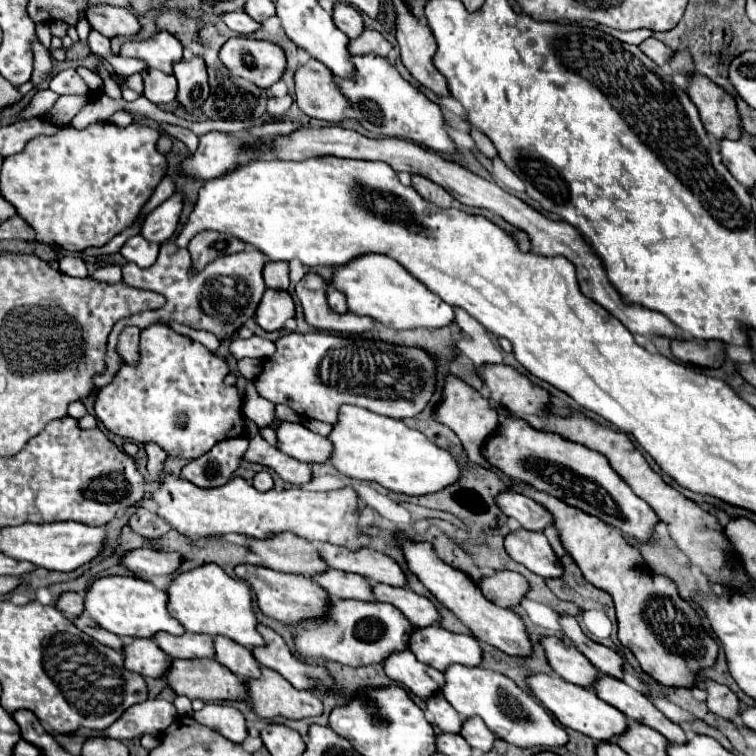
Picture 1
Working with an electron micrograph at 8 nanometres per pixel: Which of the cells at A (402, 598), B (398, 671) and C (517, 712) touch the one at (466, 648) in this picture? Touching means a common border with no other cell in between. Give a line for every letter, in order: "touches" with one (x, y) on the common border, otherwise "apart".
A: touches (426, 626)
B: touches (423, 662)
C: touches (460, 664)

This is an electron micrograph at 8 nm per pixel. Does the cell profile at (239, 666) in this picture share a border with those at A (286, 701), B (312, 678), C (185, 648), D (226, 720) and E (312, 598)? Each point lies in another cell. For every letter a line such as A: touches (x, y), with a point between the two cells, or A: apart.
A: touches (257, 677)
B: touches (255, 658)
C: touches (213, 647)
D: apart
E: apart

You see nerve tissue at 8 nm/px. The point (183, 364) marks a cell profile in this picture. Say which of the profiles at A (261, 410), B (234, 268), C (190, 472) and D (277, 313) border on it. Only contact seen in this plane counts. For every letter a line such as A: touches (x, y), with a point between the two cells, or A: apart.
A: touches (241, 406)
B: touches (113, 377)
C: touches (213, 446)
D: apart

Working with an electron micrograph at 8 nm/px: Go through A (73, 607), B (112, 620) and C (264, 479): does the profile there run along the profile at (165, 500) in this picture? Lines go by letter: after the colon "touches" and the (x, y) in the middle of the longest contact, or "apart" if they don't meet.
A: apart
B: apart
C: touches (260, 490)

